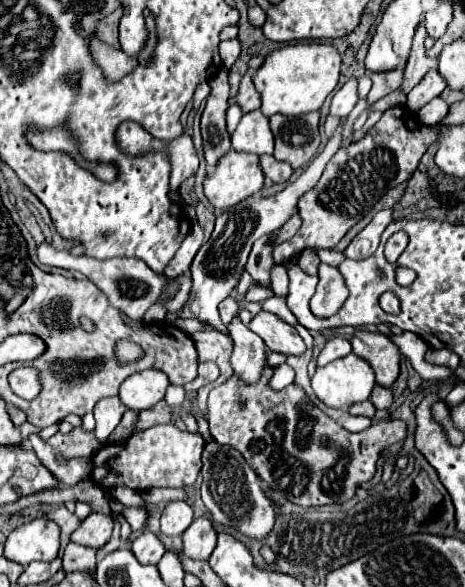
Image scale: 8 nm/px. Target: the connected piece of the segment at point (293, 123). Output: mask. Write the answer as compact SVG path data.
M307 112L301 116L275 114L271 120L271 132L275 136L275 158L289 162L295 170L307 164L319 148L319 112Z

